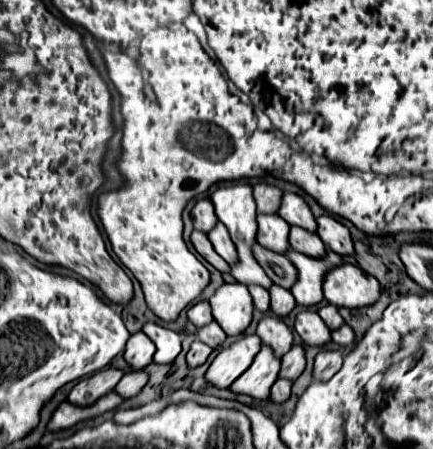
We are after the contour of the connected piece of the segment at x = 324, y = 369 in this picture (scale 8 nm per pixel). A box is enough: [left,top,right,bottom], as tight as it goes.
[314,350,342,380]

